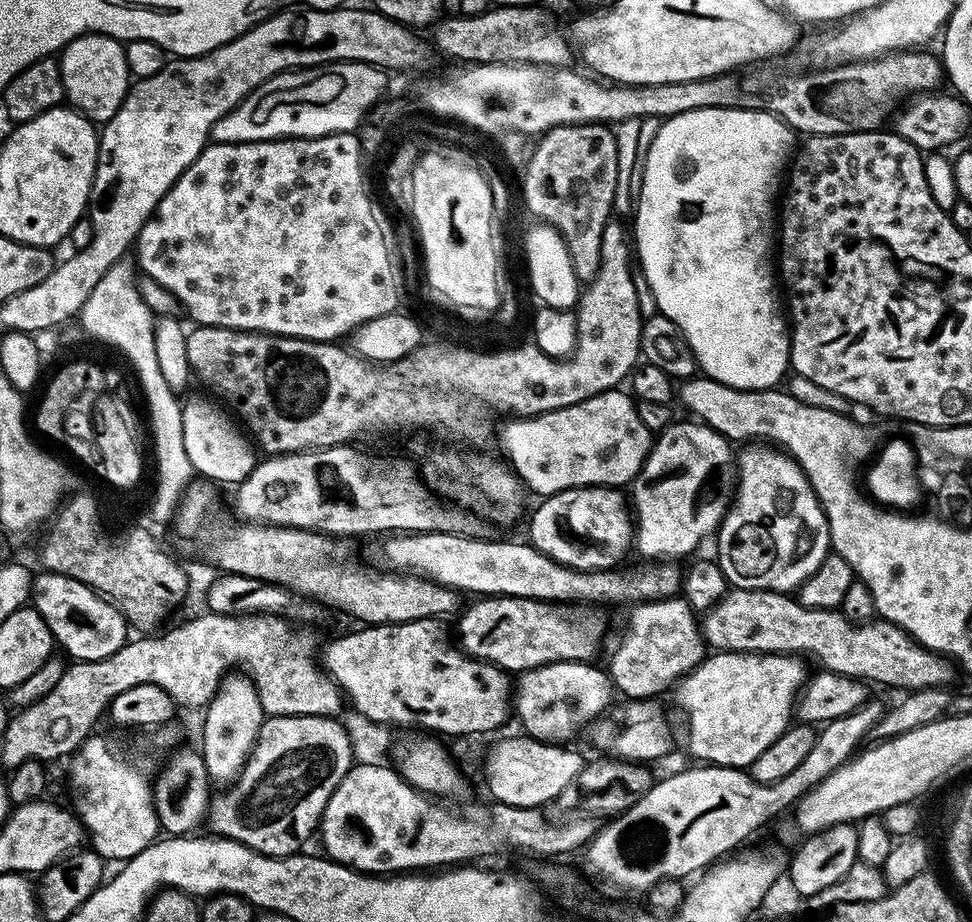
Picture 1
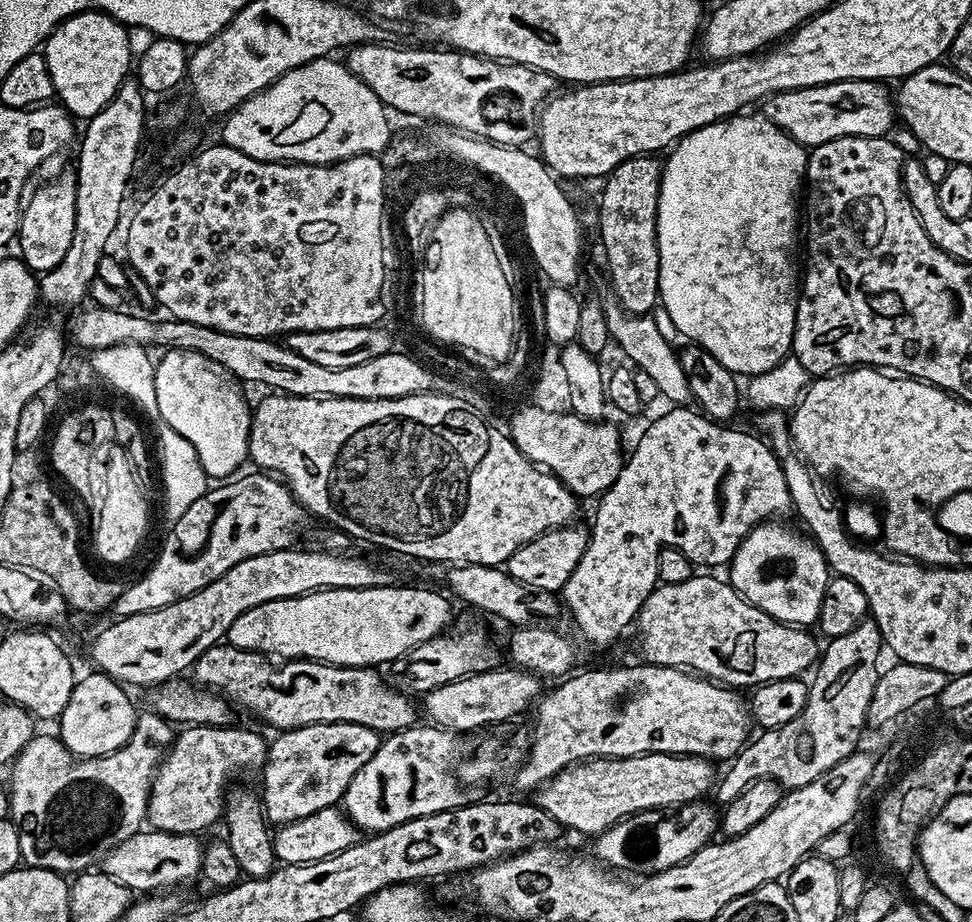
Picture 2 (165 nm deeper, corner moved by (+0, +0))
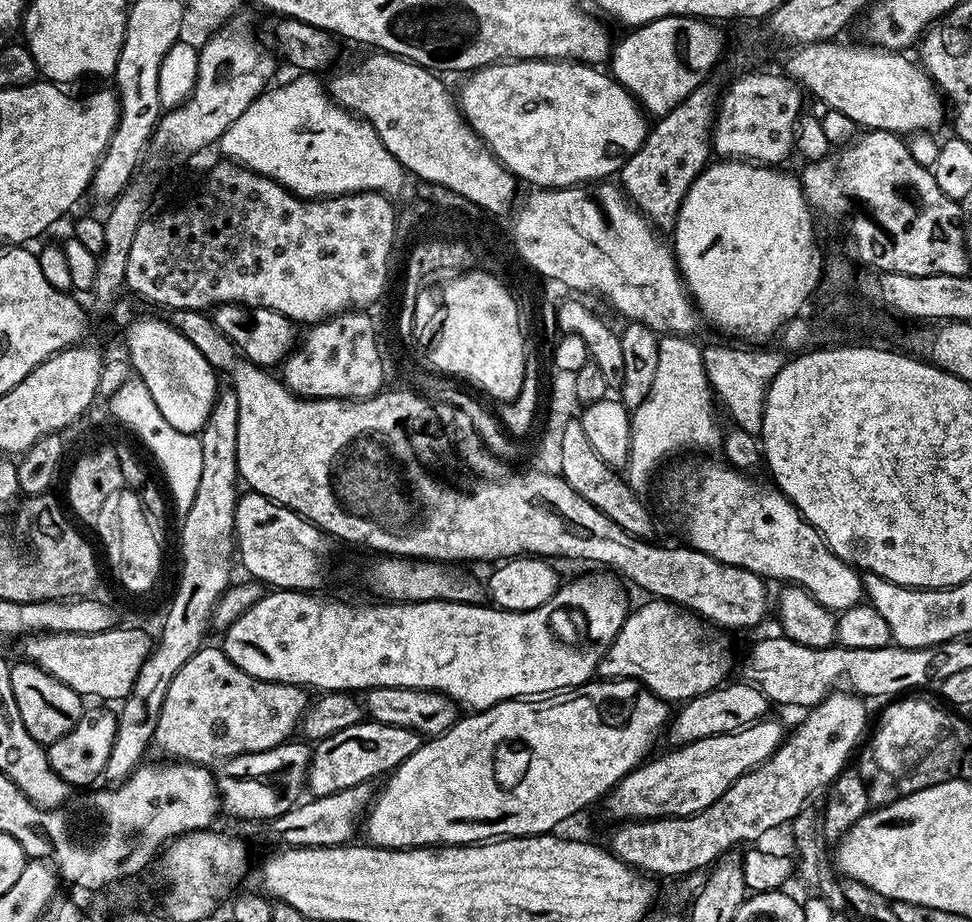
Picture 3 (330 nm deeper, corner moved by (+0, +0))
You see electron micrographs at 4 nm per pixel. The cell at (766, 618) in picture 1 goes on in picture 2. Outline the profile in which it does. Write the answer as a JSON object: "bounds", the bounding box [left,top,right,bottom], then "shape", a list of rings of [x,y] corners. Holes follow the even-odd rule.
{"bounds":[634,574,822,690],"shape":[[[693,574],[686,582],[674,582],[673,584],[657,583],[656,587],[646,598],[646,602],[640,607],[640,614],[634,621],[634,628],[640,631],[640,652],[645,661],[650,664],[657,665],[661,668],[683,668],[693,674],[699,674],[717,684],[725,685],[733,690],[748,690],[753,686],[759,686],[770,682],[771,680],[790,680],[793,678],[803,677],[804,671],[811,669],[817,663],[818,657],[821,655],[822,648],[816,640],[811,636],[809,629],[804,626],[794,624],[783,624],[774,618],[770,618],[770,614],[766,614],[762,610],[758,610],[758,606],[754,606],[750,601],[745,600],[731,583],[719,580],[716,576],[700,576]]]}

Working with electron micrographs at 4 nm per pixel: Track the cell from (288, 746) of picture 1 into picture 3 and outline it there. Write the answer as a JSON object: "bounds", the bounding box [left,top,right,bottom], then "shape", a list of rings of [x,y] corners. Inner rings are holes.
{"bounds":[306,722,422,797],"shape":[[[361,722],[348,729],[338,730],[324,740],[315,741],[310,752],[310,767],[306,777],[306,788],[313,797],[334,794],[350,786],[375,781],[375,776],[383,777],[397,768],[422,743],[419,732],[402,726],[386,726]]]}

